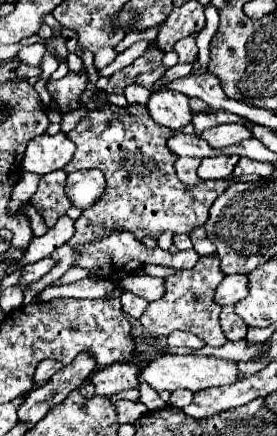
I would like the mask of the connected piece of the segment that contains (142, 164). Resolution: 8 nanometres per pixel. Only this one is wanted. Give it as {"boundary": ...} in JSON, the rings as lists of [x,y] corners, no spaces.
{"boundary":[[[110,105],[100,111],[90,111],[86,117],[68,133],[68,139],[74,141],[76,153],[74,159],[64,167],[67,174],[96,168],[106,177],[106,189],[102,197],[86,209],[80,219],[76,219],[76,233],[74,237],[60,245],[50,259],[56,261],[54,269],[50,269],[40,281],[28,285],[24,291],[24,305],[36,301],[44,287],[52,285],[58,277],[70,269],[76,261],[76,245],[98,241],[100,237],[108,235],[112,229],[122,229],[134,233],[138,239],[152,237],[158,239],[164,231],[172,233],[190,233],[196,227],[202,227],[208,219],[208,209],[228,189],[228,181],[202,181],[200,185],[184,185],[178,181],[174,171],[174,161],[178,159],[176,153],[168,149],[168,137],[174,137],[174,129],[164,129],[152,121],[148,109],[144,105],[130,105],[120,109]]]}

